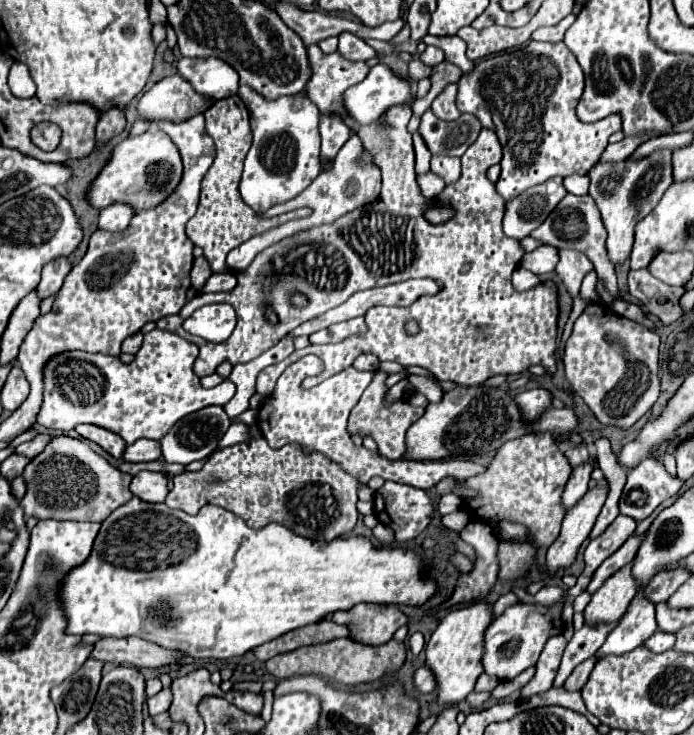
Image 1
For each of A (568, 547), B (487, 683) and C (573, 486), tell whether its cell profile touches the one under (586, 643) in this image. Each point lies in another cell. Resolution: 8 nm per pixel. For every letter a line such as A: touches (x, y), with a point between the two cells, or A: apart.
A: apart
B: apart
C: apart

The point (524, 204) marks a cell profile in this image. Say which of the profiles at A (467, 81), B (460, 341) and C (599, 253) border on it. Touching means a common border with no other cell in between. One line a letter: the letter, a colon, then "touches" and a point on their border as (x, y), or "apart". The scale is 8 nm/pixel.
A: touches (522, 192)
B: touches (502, 228)
C: touches (549, 213)

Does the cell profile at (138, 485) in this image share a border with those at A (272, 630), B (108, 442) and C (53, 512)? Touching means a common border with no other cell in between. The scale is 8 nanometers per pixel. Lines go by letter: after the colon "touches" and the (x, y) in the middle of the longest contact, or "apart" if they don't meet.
A: touches (147, 501)
B: apart
C: touches (129, 486)

